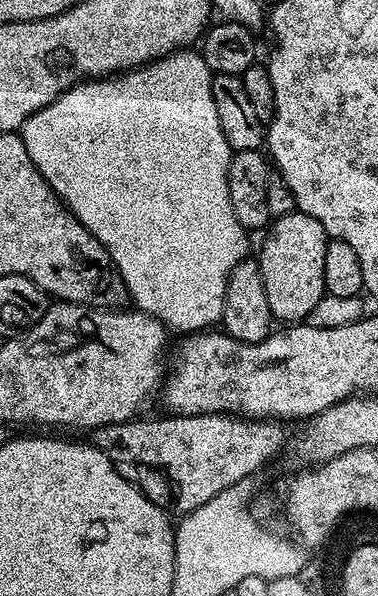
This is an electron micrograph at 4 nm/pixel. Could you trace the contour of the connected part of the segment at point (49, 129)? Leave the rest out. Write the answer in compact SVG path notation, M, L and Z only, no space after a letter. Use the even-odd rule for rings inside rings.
M197 50L173 51L162 59L155 59L133 71L119 73L113 77L83 81L70 87L56 97L44 109L32 113L22 122L20 134L28 149L28 157L36 169L48 181L48 185L58 194L66 208L90 230L112 257L114 268L120 273L128 292L128 299L137 310L151 315L171 332L197 333L213 328L222 318L226 282L237 263L247 258L250 247L248 232L236 221L232 213L232 201L228 197L228 169L232 154L228 141L220 129L220 113L216 113L216 101L212 97L212 72L204 57Z

